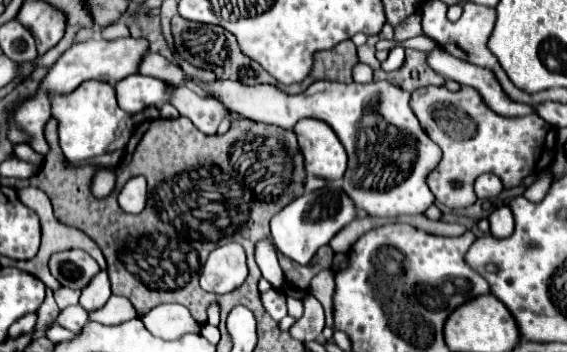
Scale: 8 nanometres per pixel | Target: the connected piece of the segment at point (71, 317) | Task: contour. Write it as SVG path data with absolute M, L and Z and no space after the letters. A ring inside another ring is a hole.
M80 305L66 307L64 311L60 311L56 323L70 329L70 331L74 331L74 333L80 333L84 329L84 325L88 323L88 313Z

